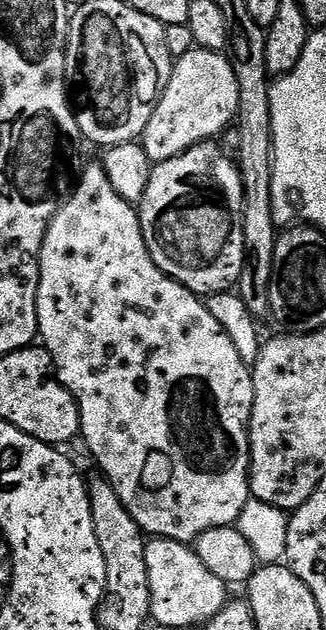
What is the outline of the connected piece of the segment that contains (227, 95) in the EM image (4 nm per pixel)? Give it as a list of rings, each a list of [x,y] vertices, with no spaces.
[[[196,49],[174,60],[171,78],[155,104],[155,112],[153,117],[149,117],[141,142],[152,160],[170,161],[198,143],[219,137],[215,135],[221,134],[230,123],[232,126],[238,114],[239,90],[230,58],[217,51]]]

